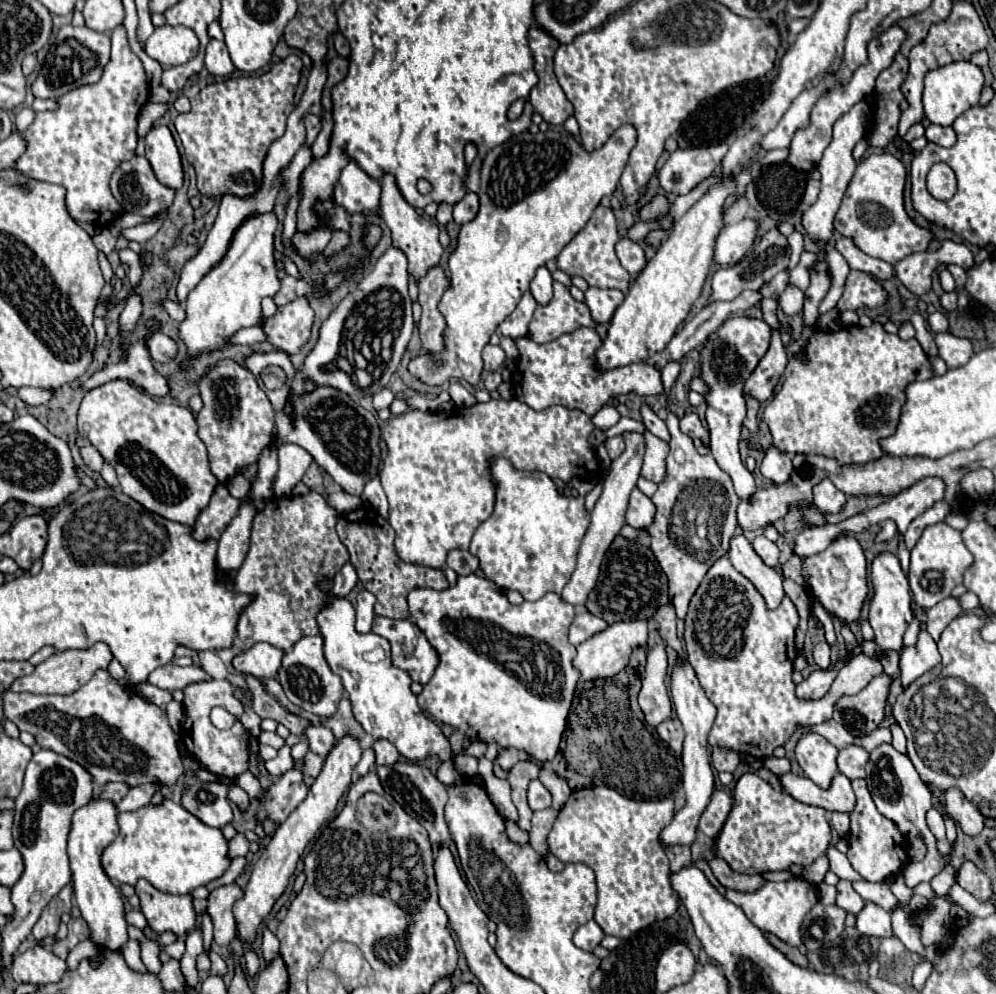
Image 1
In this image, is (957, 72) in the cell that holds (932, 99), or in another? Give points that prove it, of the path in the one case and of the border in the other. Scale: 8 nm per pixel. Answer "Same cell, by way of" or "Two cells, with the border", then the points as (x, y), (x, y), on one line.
Same cell, by way of (939, 101)

